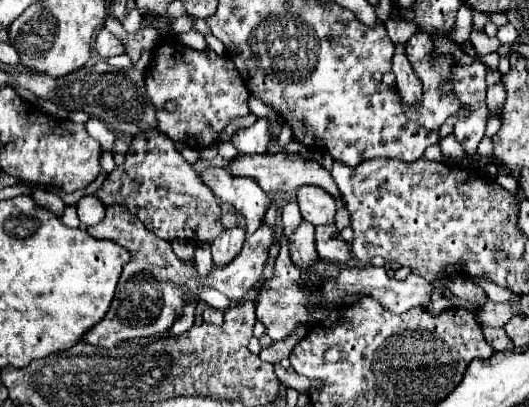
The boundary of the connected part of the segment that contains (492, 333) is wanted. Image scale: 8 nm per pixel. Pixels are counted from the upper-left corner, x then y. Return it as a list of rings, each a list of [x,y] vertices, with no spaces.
[[[483,325],[483,335],[485,335],[487,343],[489,343],[495,351],[513,349],[513,341],[509,339],[509,335],[505,333],[503,327],[485,327],[485,325]]]

